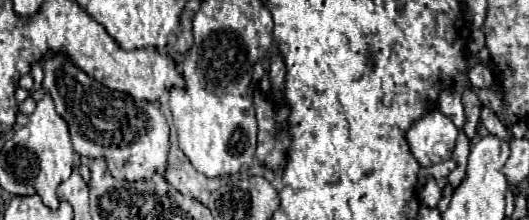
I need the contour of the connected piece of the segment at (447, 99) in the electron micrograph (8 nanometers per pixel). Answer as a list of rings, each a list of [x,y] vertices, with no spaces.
[[[443,90],[439,96],[439,110],[449,116],[453,120],[453,124],[461,130],[465,124],[465,112],[463,112],[463,104],[457,92],[453,90]]]

